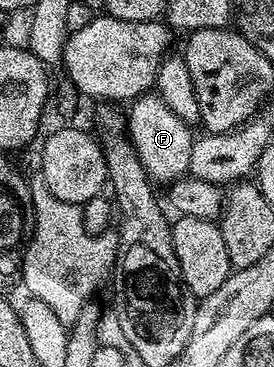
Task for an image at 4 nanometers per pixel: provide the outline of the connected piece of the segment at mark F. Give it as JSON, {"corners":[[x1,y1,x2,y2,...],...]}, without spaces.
{"corners":[[145,94,131,101,126,112,126,132,140,159,140,165,146,170,148,179,157,185,167,186,174,180,188,175,190,166,190,150,194,139,193,129,159,94]]}

